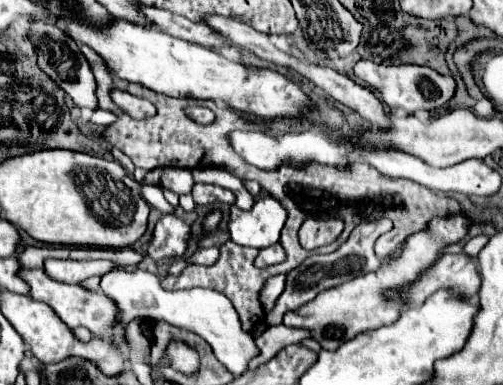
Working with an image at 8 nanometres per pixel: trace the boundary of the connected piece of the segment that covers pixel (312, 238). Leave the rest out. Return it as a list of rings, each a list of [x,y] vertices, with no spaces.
[[[308,217],[298,231],[300,245],[308,251],[322,245],[330,245],[332,241],[338,239],[342,229],[344,229],[344,221],[340,217],[328,217],[328,219]]]

